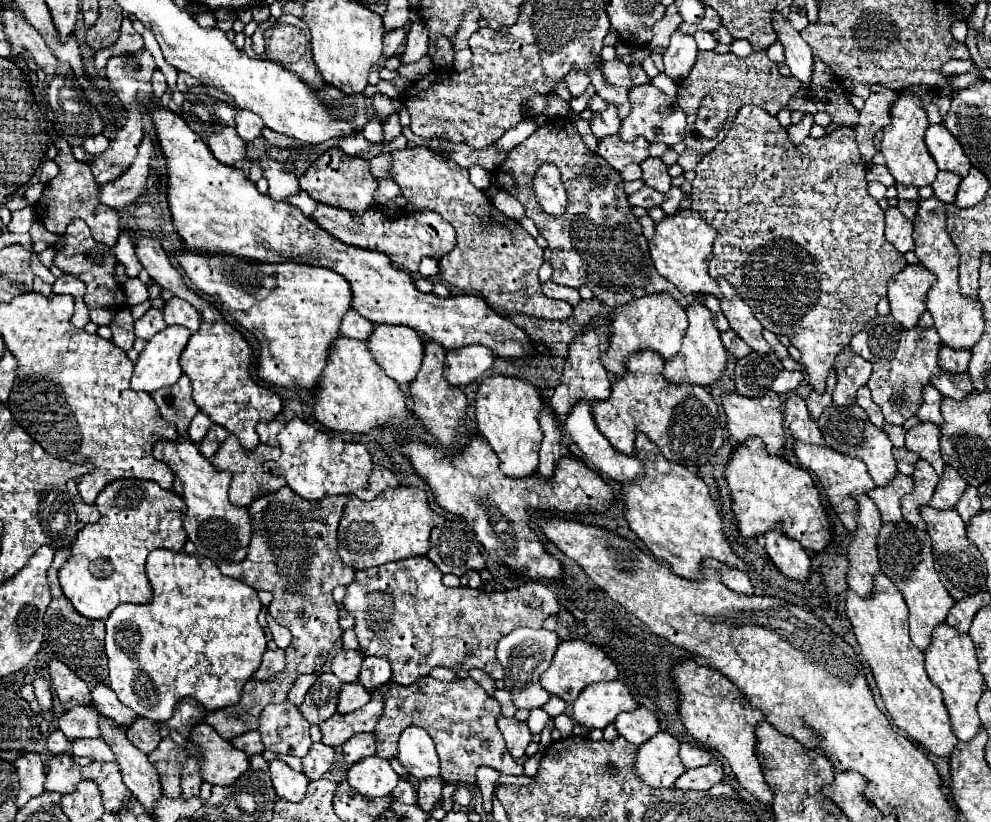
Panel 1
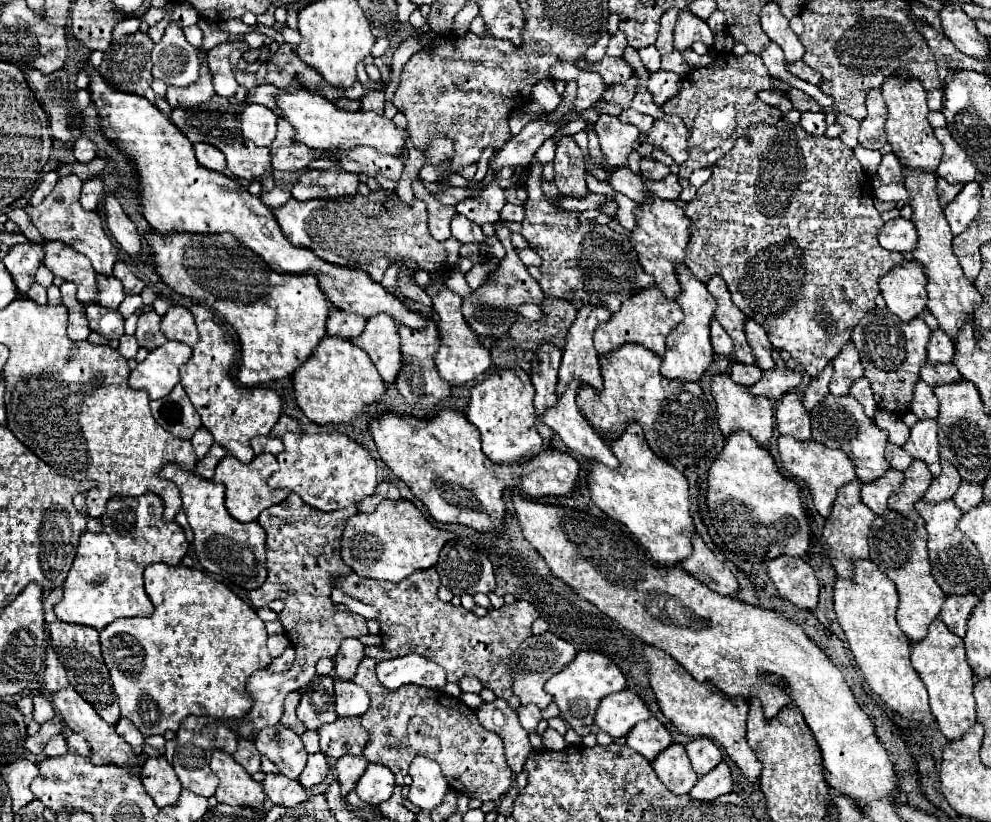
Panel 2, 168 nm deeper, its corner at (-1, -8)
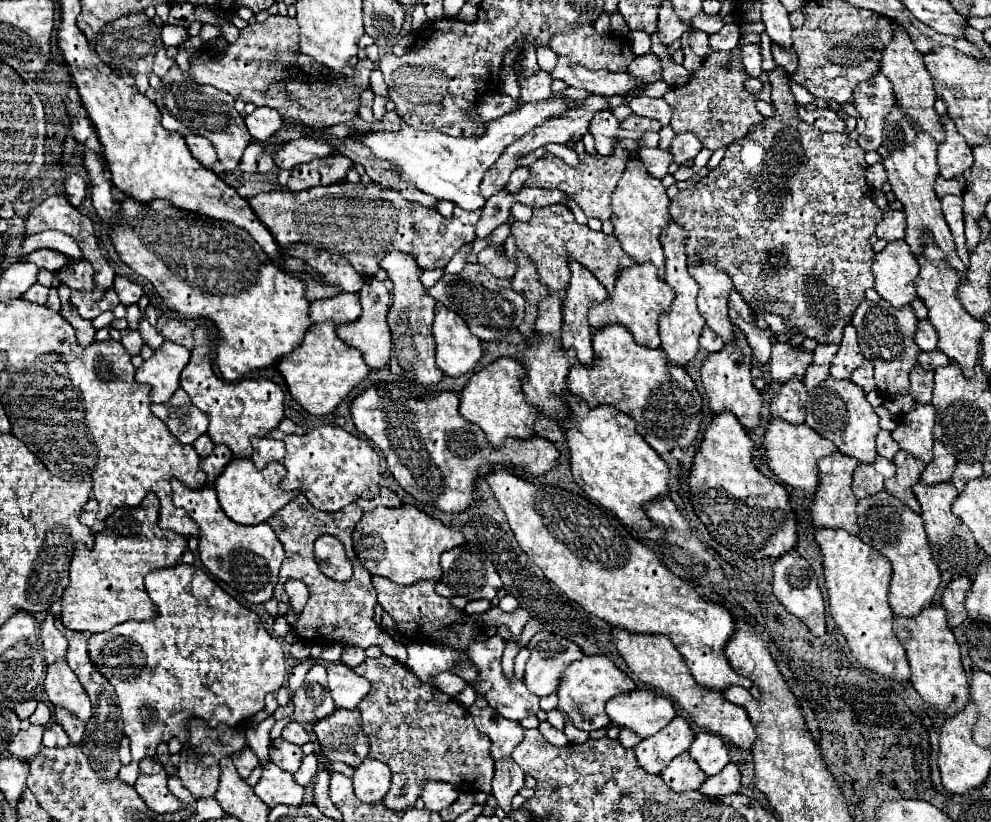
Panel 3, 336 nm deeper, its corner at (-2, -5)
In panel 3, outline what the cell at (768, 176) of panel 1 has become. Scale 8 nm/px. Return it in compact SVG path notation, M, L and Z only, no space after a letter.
M780 66L768 72L776 114L730 144L722 162L706 178L680 190L670 200L670 216L688 232L688 258L702 258L726 270L748 306L758 308L758 304L776 298L794 306L794 314L786 322L776 314L766 316L774 334L794 326L818 344L840 344L846 322L866 298L864 292L874 288L870 236L882 220L882 210L874 204L872 190L864 180L868 168L864 150L846 132L810 128L796 112L796 100L786 80L788 72Z

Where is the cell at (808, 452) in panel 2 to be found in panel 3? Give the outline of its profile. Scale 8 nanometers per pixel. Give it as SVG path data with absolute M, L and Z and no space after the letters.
M770 418L766 432L762 436L762 446L764 446L764 464L768 464L768 468L784 482L790 484L794 488L800 488L808 494L814 494L816 486L818 486L818 458L830 456L832 452L836 452L834 444L830 444L830 440L820 438L808 424L790 424L782 418Z

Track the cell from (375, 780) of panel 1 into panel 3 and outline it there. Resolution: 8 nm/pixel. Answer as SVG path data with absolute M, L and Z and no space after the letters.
M366 758L356 768L352 784L362 802L380 802L390 788L390 768L376 758Z

